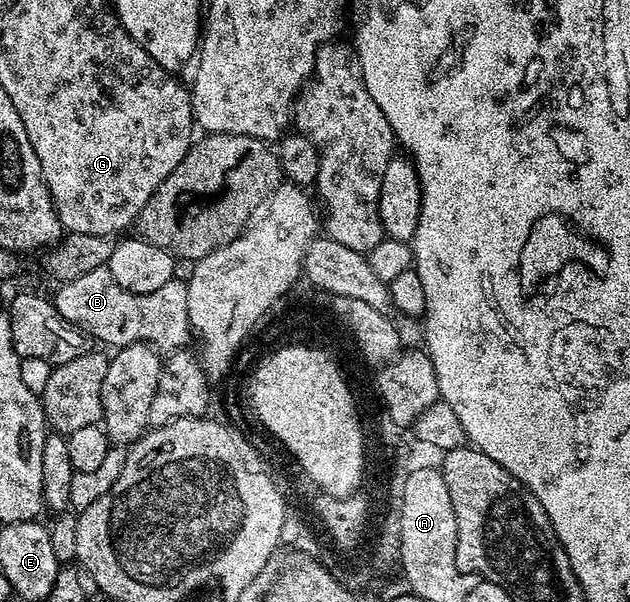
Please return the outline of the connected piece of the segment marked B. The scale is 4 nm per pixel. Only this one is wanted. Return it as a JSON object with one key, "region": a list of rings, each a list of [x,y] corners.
{"region":[[[104,266],[89,270],[89,274],[81,274],[81,278],[62,281],[56,287],[59,289],[53,295],[53,303],[61,318],[82,330],[92,341],[112,344],[112,349],[130,344],[150,344],[159,350],[179,350],[192,343],[193,333],[186,285],[178,280],[173,278],[149,294],[137,294],[121,287]]]}

